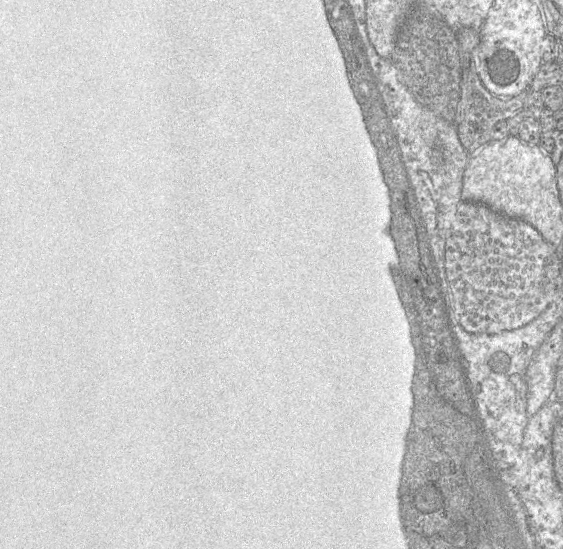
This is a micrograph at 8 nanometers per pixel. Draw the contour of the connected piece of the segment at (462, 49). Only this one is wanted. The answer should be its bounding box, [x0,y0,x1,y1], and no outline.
[454,27,530,153]

